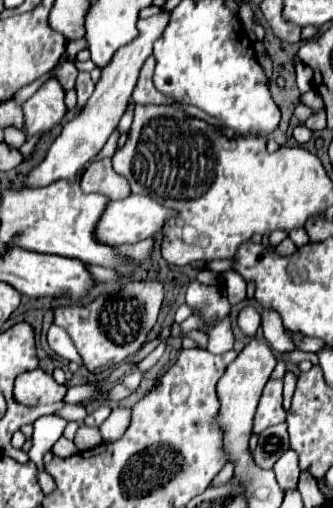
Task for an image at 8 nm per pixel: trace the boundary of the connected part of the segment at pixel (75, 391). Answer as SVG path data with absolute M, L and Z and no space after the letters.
M70 386L64 400L68 404L76 404L82 400L92 400L92 398L102 398L102 396L104 396L104 392L94 386Z

